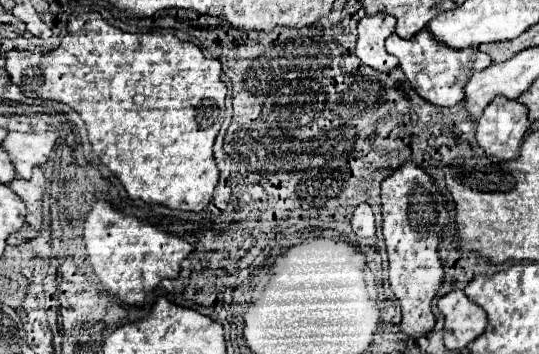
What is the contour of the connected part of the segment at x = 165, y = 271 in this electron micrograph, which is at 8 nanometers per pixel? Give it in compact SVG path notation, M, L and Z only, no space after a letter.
M98 200L88 212L84 240L98 280L110 288L110 294L130 306L142 306L146 294L152 292L162 278L178 278L180 262L192 252L192 246L186 240L172 236L146 220L126 216L120 210L114 210L106 200Z

